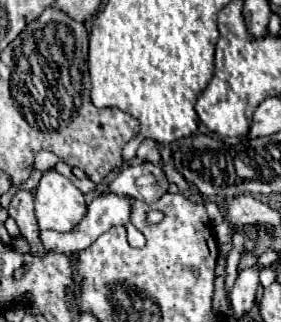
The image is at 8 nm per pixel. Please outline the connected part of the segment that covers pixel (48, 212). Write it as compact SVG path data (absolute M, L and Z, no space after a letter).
M55 169L43 171L43 177L33 191L35 197L35 215L41 229L71 231L73 225L85 215L85 197Z

